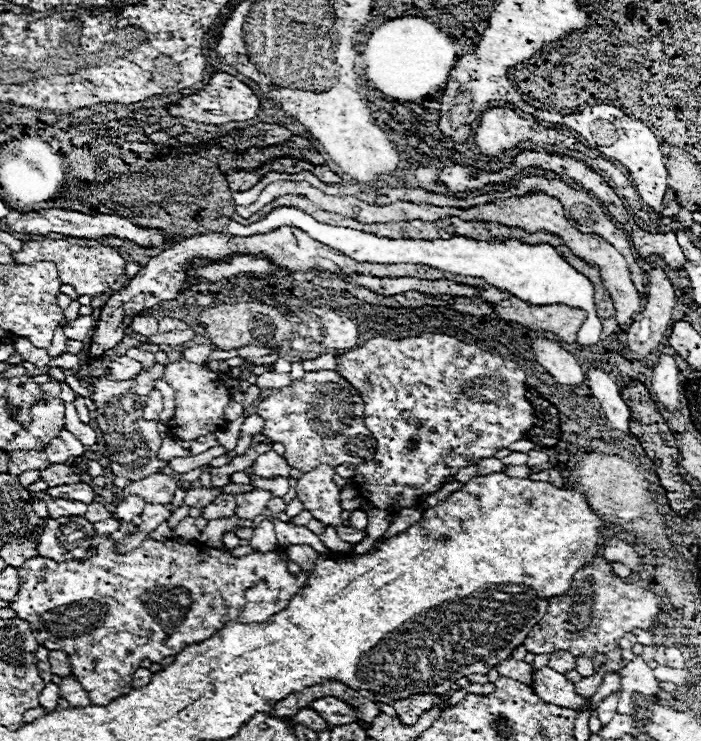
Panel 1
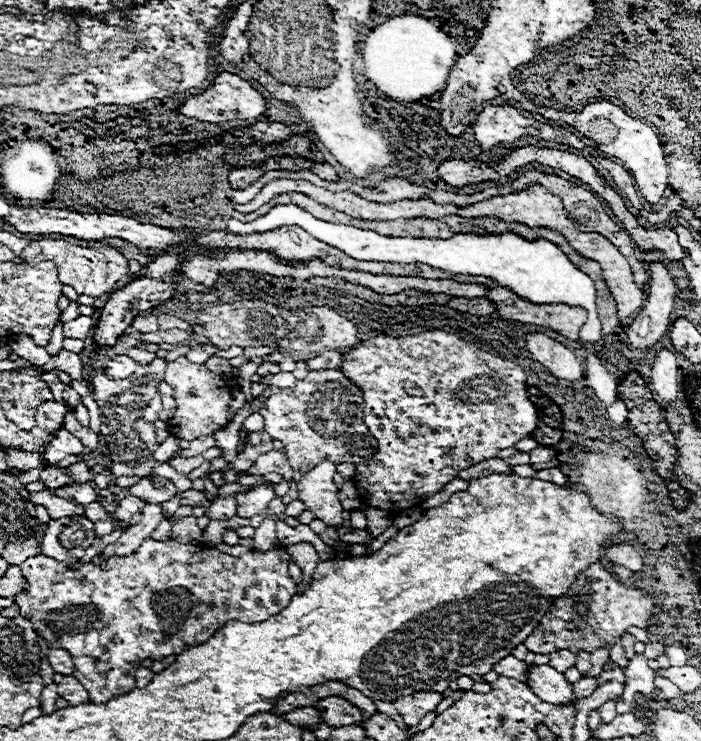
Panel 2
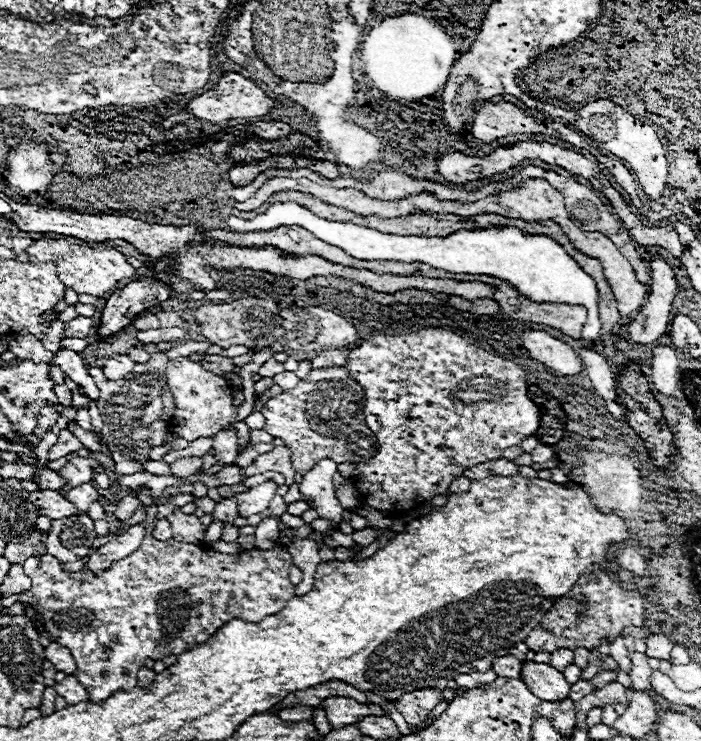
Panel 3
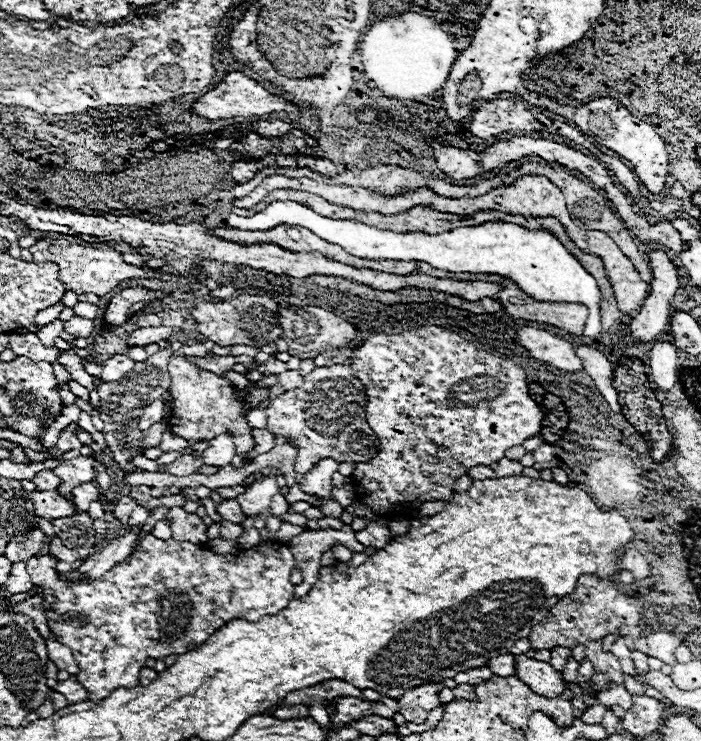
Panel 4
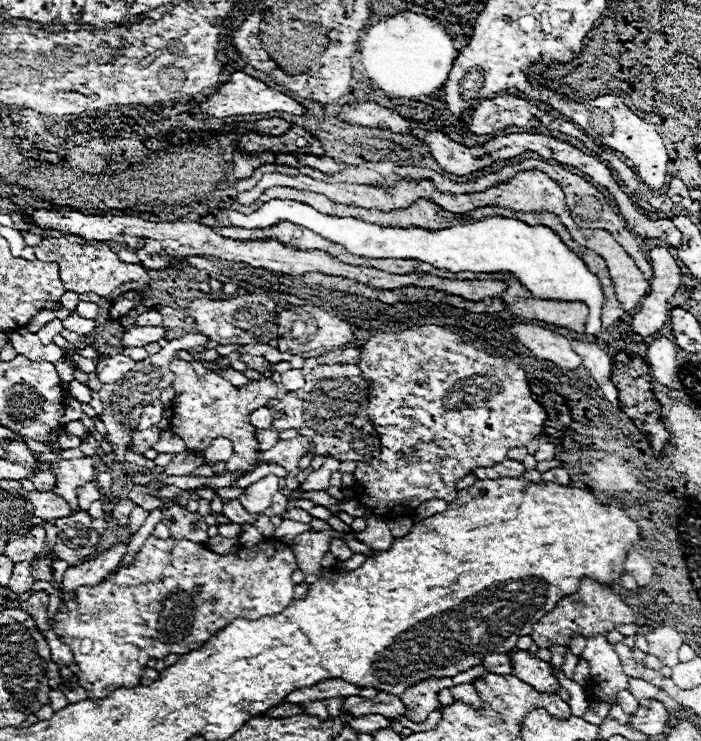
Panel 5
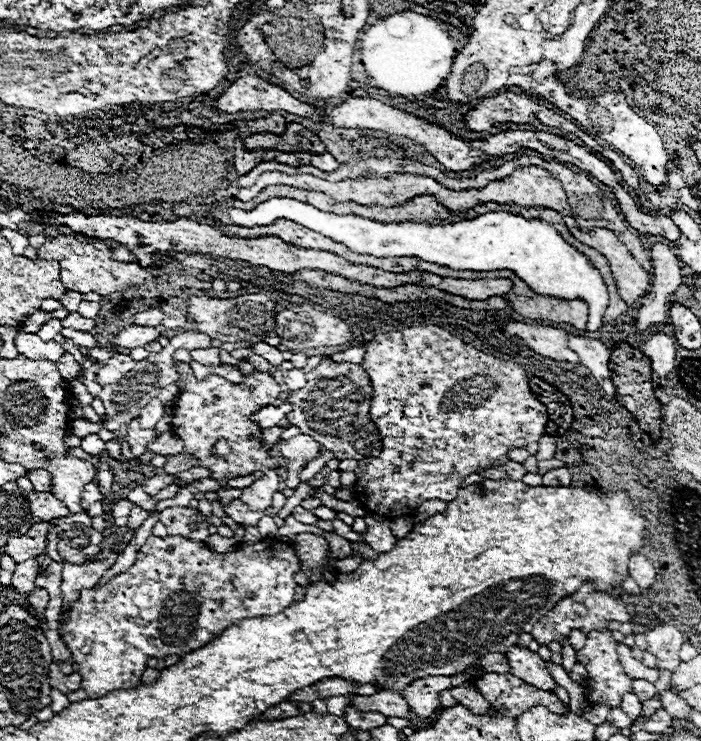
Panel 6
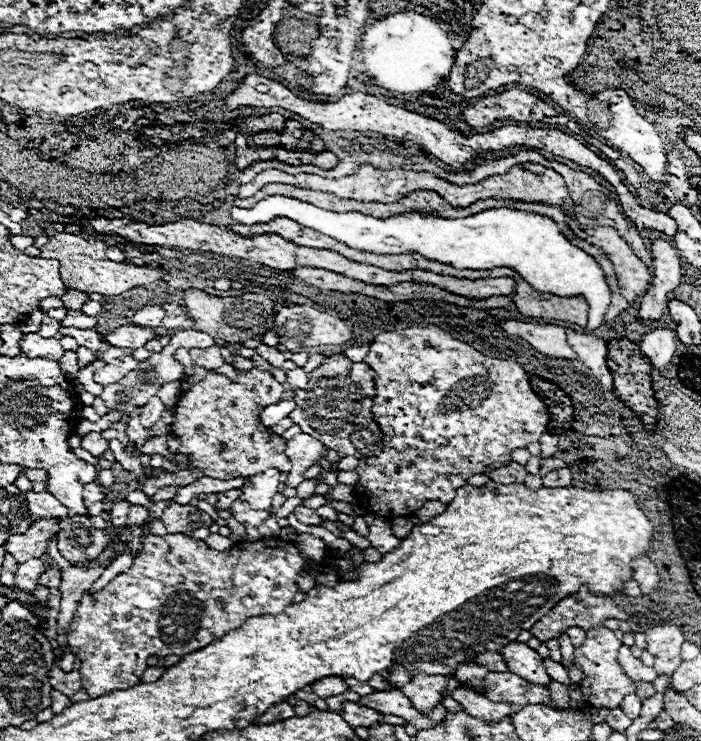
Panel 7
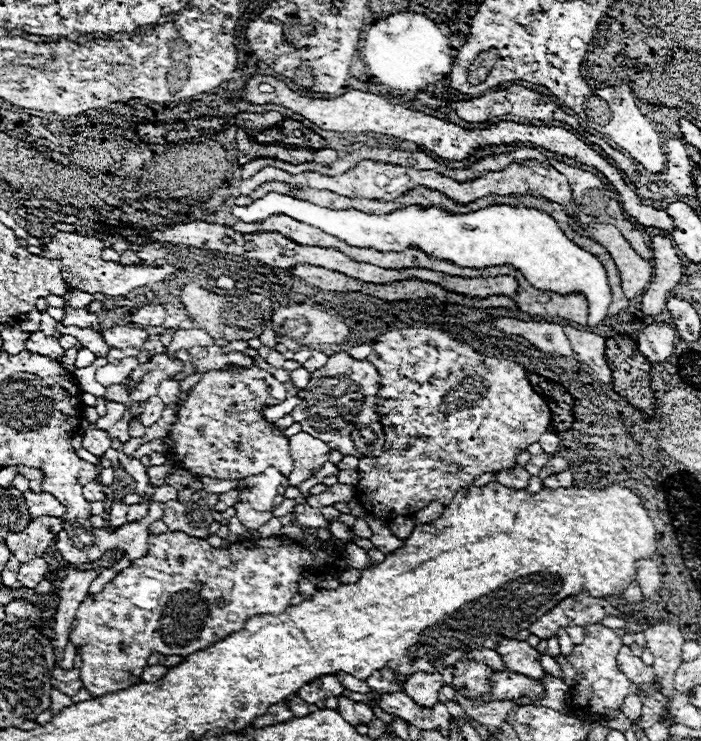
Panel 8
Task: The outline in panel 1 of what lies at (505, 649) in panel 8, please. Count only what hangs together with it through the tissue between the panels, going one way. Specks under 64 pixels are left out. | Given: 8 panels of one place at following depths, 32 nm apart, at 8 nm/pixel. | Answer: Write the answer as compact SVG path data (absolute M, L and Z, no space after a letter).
M542 666L534 670L534 684L532 690L540 700L550 702L550 704L560 704L560 706L570 706L578 710L586 698L578 696L574 690L574 684L566 680L564 674Z

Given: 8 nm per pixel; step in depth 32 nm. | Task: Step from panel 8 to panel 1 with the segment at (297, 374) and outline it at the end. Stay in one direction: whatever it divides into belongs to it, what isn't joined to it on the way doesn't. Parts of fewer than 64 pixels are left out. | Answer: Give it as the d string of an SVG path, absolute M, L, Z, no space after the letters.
M266 372L262 376L258 376L256 384L264 390L264 388L284 388L292 384L290 374L278 374L278 372Z

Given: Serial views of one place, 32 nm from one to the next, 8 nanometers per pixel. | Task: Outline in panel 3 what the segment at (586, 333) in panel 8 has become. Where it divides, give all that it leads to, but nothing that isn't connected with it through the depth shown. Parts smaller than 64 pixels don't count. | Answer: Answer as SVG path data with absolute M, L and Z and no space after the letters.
M580 348L578 356L582 358L584 370L590 376L596 392L604 398L610 414L616 418L624 416L624 406L618 402L618 394L616 394L616 386L614 386L614 372L610 370L606 358L590 348Z

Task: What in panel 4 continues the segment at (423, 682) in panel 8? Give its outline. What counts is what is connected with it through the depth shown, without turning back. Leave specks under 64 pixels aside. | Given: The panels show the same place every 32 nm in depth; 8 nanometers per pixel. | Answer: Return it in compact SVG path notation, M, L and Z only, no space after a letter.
M450 678L444 682L428 682L418 688L410 688L404 696L400 696L400 706L404 708L402 716L406 718L406 722L422 724L426 720L428 712L434 710L436 706L440 706L438 694L444 687L453 689L456 687L456 683Z

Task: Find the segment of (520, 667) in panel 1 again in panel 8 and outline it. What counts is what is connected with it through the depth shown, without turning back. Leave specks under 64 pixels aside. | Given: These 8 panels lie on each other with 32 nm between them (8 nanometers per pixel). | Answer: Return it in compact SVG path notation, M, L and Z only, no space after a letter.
M474 648L470 652L464 654L466 660L476 660L476 662L482 662L482 664L488 664L490 668L500 668L500 670L506 670L500 654L496 650L490 650L490 648Z

